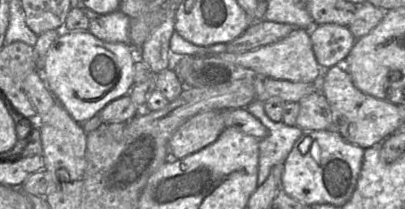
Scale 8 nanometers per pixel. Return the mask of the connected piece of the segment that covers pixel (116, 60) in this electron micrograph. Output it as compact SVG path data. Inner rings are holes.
M62 29L50 46L42 79L74 121L82 123L98 115L111 101L128 95L133 87L136 50L124 43L109 43L89 31Z

